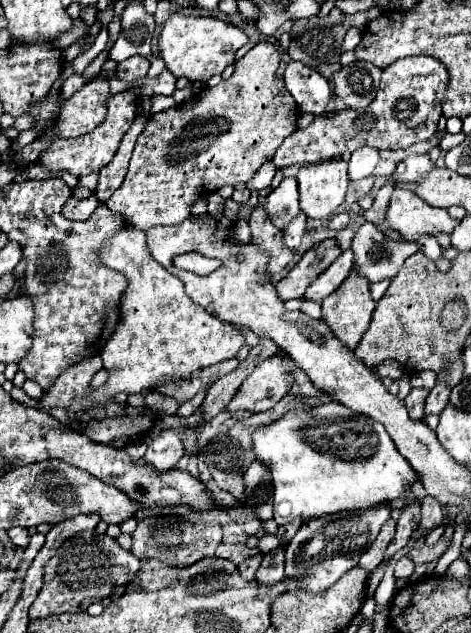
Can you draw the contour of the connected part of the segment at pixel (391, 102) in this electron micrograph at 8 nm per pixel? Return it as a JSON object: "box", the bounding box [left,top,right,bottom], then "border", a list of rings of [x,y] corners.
{"box":[272,56,450,168],"border":[[[412,56],[384,68],[382,80],[384,84],[380,84],[378,96],[368,108],[342,110],[328,118],[318,116],[308,128],[290,134],[272,158],[276,168],[286,168],[292,164],[316,164],[324,158],[354,152],[362,146],[398,150],[428,140],[436,132],[442,116],[442,100],[450,82],[446,66],[432,56]]]}

